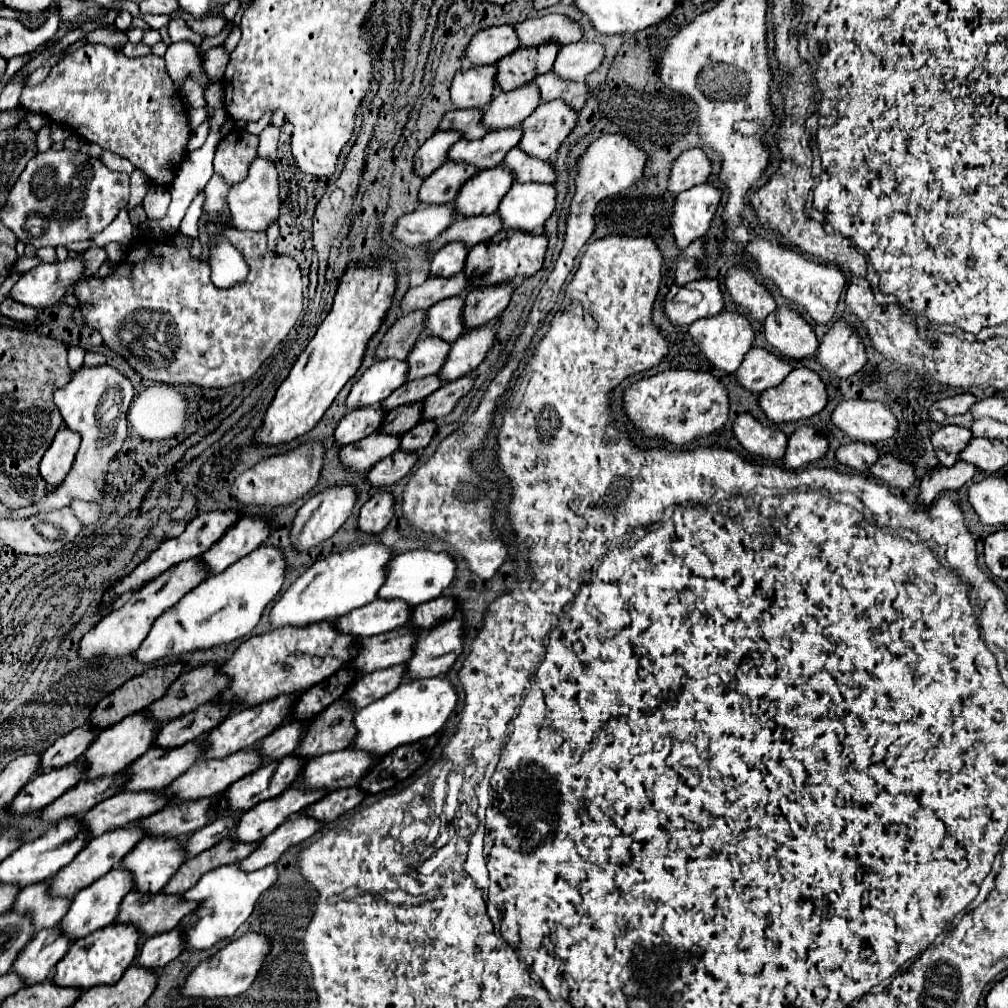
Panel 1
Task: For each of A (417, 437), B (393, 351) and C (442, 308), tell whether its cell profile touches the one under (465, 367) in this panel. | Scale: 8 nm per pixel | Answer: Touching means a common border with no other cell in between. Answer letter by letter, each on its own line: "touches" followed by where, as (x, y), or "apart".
A: apart
B: apart
C: touches (459, 337)

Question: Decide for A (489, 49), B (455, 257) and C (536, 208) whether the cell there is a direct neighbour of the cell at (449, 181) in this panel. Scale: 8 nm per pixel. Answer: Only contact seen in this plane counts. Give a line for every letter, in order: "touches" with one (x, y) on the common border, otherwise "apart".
A: apart
B: apart
C: apart

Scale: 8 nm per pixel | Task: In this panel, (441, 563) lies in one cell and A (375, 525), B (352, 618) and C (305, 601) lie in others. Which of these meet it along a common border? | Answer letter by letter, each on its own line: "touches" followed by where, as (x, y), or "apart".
A: apart
B: touches (395, 599)
C: touches (384, 577)

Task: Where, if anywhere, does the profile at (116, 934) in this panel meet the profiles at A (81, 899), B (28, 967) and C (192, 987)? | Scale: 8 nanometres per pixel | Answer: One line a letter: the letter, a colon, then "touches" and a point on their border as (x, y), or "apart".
A: touches (93, 931)
B: touches (59, 959)
C: apart

